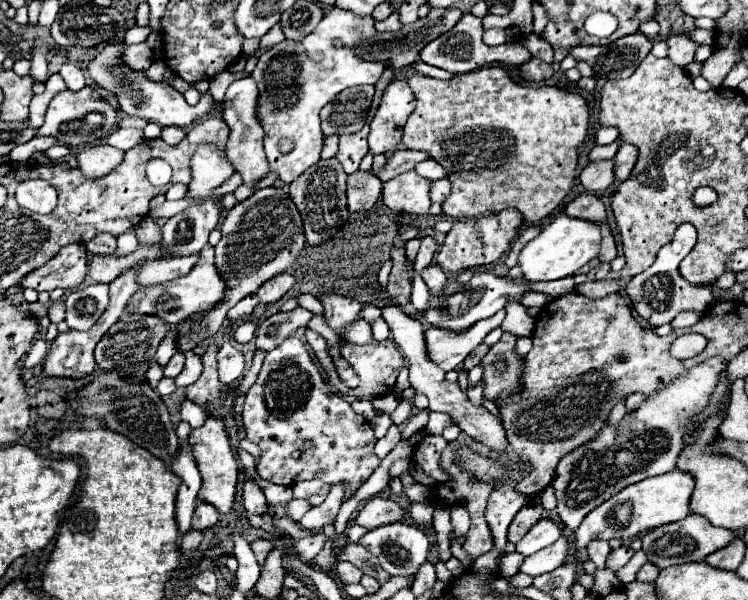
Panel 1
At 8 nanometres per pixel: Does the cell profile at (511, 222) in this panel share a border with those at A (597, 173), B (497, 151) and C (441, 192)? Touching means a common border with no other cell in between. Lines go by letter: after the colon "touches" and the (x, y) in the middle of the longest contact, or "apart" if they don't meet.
A: apart
B: touches (495, 212)
C: apart

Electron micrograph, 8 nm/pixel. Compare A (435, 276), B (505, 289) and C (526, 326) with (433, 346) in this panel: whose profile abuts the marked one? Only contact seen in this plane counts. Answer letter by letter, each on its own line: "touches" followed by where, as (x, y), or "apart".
A: apart
B: touches (466, 328)
C: touches (504, 317)

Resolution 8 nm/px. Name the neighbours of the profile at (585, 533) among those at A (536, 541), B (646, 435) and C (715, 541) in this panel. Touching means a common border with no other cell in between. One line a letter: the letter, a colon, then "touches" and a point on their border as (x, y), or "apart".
A: apart
B: touches (619, 491)
C: touches (670, 522)

